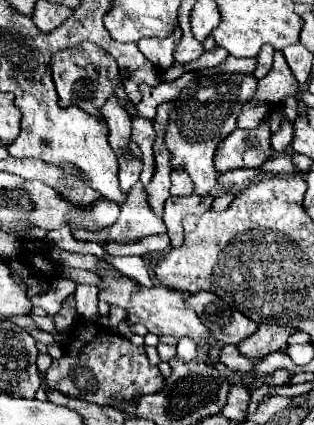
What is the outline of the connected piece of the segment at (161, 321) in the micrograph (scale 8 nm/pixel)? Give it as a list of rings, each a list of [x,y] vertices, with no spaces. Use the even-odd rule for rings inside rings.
[[[112,268],[110,272],[100,272],[100,284],[98,284],[98,298],[108,302],[108,304],[116,304],[120,308],[126,310],[126,324],[144,324],[152,334],[156,336],[176,336],[176,338],[192,338],[196,344],[206,342],[208,346],[212,346],[212,338],[208,328],[200,322],[200,318],[196,316],[196,312],[184,304],[184,294],[180,290],[168,288],[168,286],[142,286],[136,284],[132,278],[124,276],[122,272],[118,272],[116,268]]]

